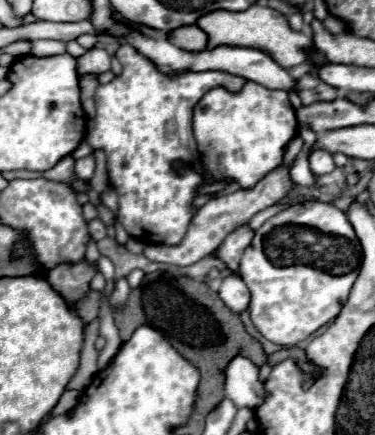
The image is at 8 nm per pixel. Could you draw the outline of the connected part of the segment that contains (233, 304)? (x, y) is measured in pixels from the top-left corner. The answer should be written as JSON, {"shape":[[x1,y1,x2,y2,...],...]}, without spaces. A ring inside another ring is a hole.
{"shape":[[229,275,227,279,223,279,219,297,233,313,247,311,249,303,251,303,251,293,239,275]]}

